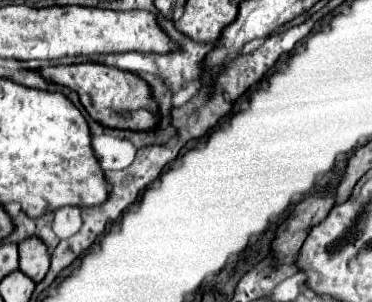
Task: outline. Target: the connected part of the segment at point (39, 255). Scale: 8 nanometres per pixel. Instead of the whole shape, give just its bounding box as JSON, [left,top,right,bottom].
[18,238,50,284]

